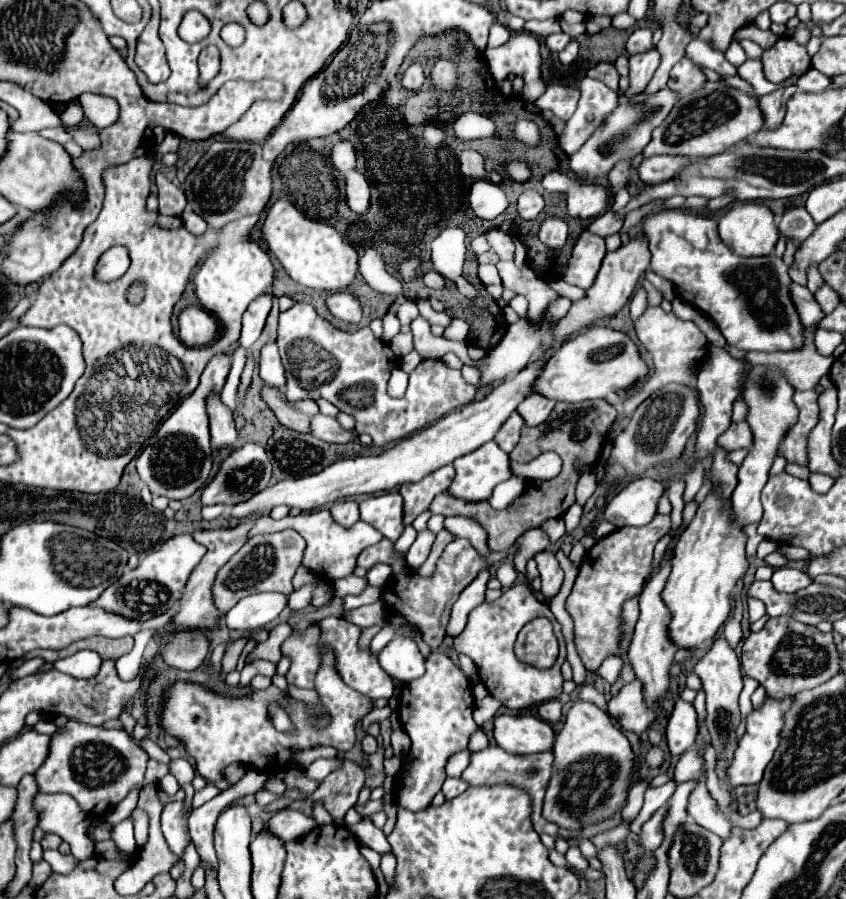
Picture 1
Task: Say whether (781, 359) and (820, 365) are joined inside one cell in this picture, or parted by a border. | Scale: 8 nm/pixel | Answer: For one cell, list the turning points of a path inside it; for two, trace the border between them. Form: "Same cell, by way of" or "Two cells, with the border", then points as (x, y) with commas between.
Same cell, by way of (818, 363)

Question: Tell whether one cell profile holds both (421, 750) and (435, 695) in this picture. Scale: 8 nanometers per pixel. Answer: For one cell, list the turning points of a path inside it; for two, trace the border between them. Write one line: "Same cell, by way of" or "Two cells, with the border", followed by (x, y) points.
Same cell, by way of (433, 724)

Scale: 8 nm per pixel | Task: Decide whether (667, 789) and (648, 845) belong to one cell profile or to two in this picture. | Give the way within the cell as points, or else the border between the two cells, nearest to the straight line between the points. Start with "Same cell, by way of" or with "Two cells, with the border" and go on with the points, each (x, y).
Two cells, with the border (639, 835), (641, 834), (644, 822), (647, 822), (656, 810), (659, 810), (662, 806), (667, 805)

